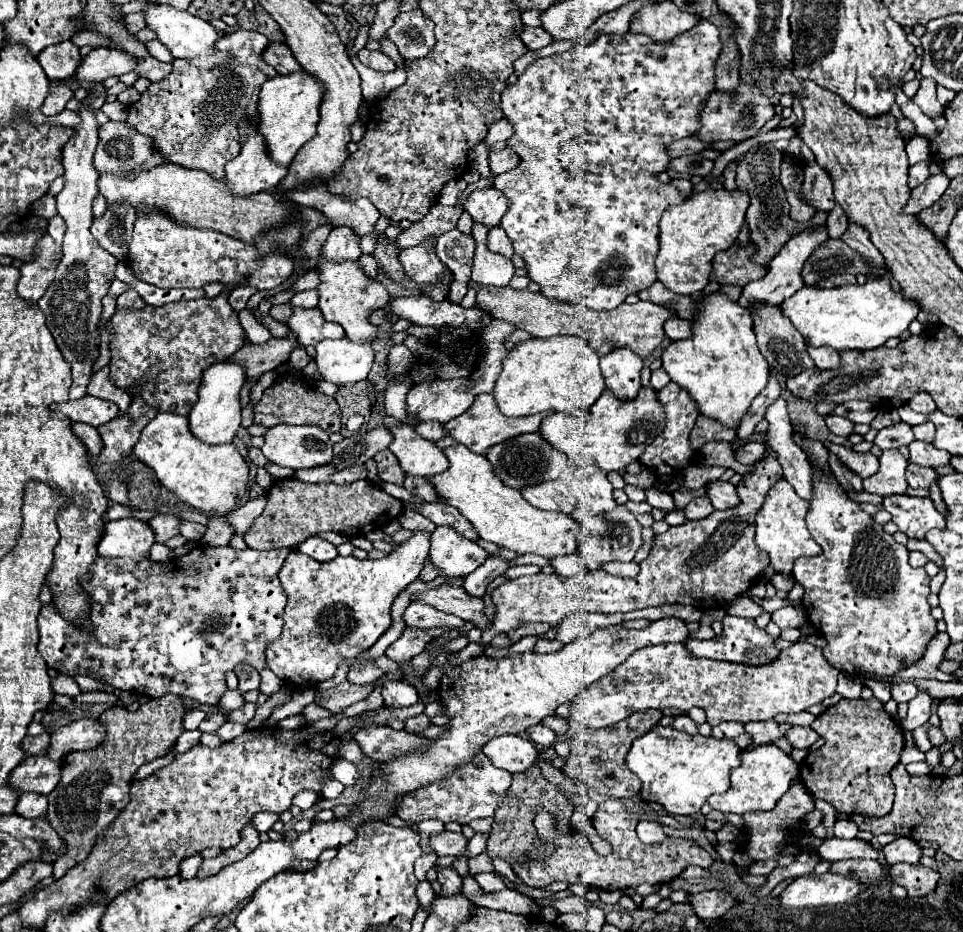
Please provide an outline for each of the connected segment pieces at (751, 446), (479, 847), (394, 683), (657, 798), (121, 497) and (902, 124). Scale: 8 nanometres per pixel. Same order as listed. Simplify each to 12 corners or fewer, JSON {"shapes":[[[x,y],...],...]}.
{"shapes":[[[748,442],[736,450],[740,464],[754,464],[768,452],[762,442]],[[476,834],[470,840],[471,858],[486,850],[486,834]],[[404,680],[382,684],[386,706],[404,708],[418,702],[418,692]],[[654,726],[628,768],[640,796],[698,814],[730,788],[734,740]],[[110,480],[108,496],[112,502],[130,502],[124,482]],[[898,120],[898,134],[902,138],[918,136],[914,122]]]}

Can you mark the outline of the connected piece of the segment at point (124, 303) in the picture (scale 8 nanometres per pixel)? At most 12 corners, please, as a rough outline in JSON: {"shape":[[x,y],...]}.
{"shape":[[134,290],[120,294],[116,308],[144,308],[144,298]]}

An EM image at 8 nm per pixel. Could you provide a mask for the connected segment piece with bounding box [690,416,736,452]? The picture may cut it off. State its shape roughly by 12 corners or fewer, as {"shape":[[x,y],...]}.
{"shape":[[698,416],[690,434],[692,448],[712,440],[732,442],[736,430],[724,428],[718,420]]}

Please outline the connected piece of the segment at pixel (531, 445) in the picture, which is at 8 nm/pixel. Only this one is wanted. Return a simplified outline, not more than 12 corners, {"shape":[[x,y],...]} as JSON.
{"shape":[[538,432],[494,444],[494,474],[510,488],[556,480],[568,458]]}

